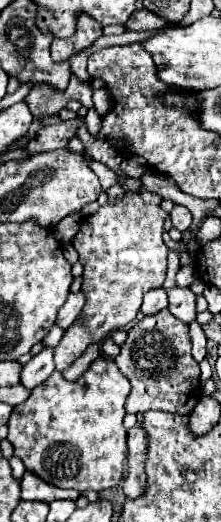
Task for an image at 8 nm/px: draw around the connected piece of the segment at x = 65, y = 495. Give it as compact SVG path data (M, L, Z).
M25 472L21 480L21 500L37 500L51 504L55 500L77 500L77 490L59 490L57 486L49 486L47 482L41 482L41 478L33 478L31 472Z

